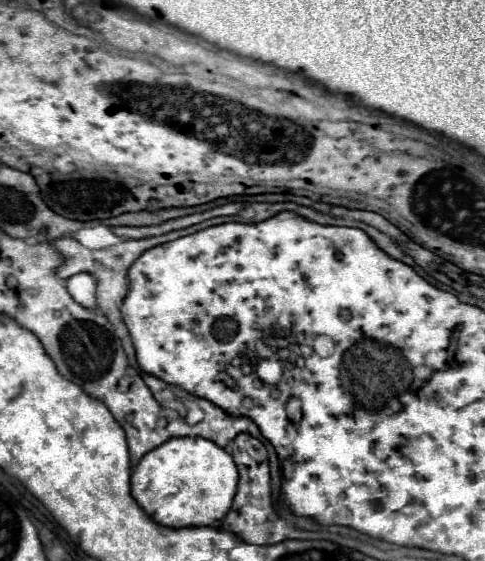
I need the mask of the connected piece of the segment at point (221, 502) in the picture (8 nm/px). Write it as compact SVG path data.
M173 437L149 451L131 475L131 495L139 507L159 525L203 527L221 521L237 491L237 465L219 445L203 437Z

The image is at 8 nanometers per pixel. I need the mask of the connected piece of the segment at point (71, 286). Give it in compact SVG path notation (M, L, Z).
M79 273L75 277L69 277L65 281L65 287L71 293L71 297L79 305L83 305L83 293L93 293L95 291L95 279L89 273Z

